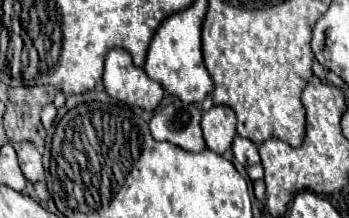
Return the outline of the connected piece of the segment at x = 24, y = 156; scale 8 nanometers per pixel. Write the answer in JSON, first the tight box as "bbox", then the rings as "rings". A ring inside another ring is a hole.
{"bbox":[18,141,44,181],"rings":[[[22,141],[18,145],[18,163],[20,163],[20,169],[24,173],[24,177],[28,181],[42,181],[44,179],[44,169],[42,169],[42,155],[40,151],[30,145],[30,141]]]}

